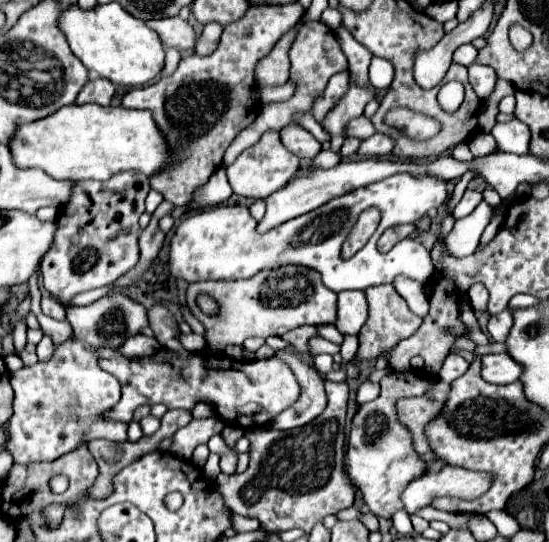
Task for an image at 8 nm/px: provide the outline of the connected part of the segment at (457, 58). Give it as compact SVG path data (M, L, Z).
M464 44L464 46L456 48L456 52L454 52L454 62L456 62L456 64L462 64L462 66L470 66L470 64L474 64L476 54L478 54L478 50L476 50L472 44Z

